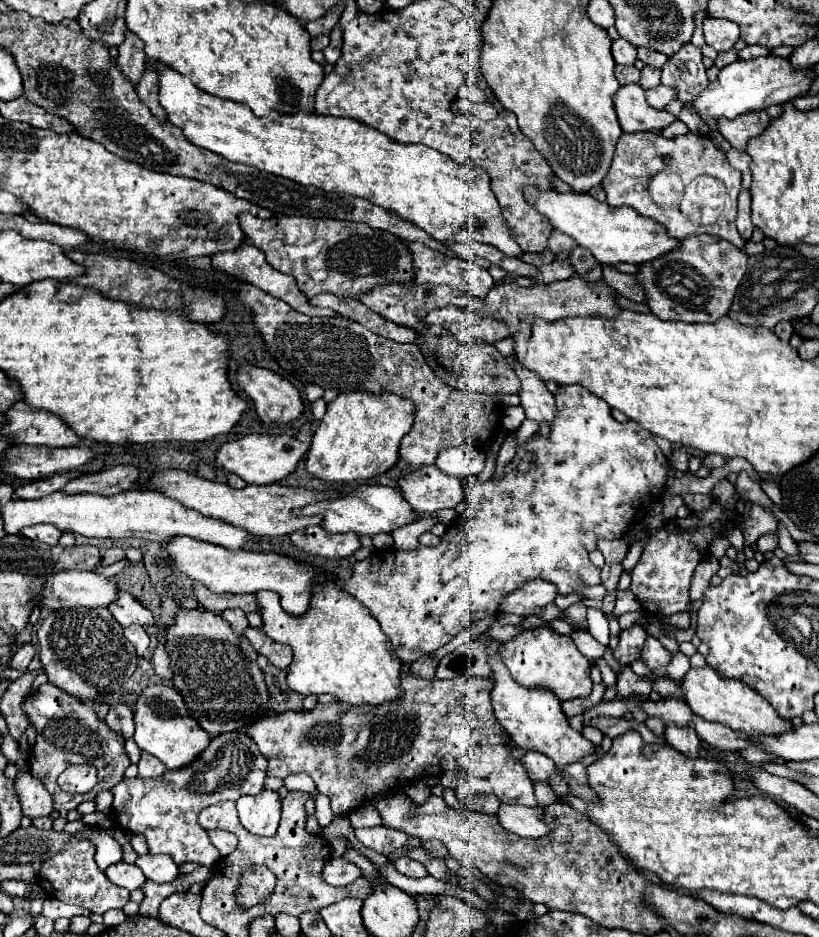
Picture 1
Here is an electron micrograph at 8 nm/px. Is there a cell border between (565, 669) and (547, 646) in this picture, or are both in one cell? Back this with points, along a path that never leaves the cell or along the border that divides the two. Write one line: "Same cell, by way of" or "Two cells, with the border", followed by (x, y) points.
Same cell, by way of (559, 657)

